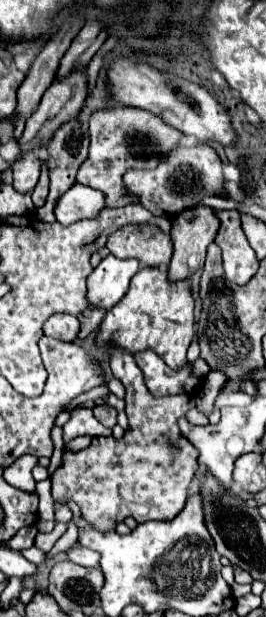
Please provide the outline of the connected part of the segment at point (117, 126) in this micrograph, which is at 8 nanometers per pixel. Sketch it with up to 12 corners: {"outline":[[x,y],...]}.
{"outline":[[136,107],[92,113],[76,181],[134,203],[126,169],[152,169],[180,131]]}

